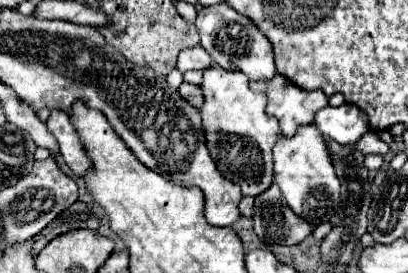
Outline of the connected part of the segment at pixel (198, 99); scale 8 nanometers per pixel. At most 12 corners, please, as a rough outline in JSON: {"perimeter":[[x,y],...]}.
{"perimeter":[[182,83],[178,87],[188,103],[202,107],[204,93],[198,85]]}

